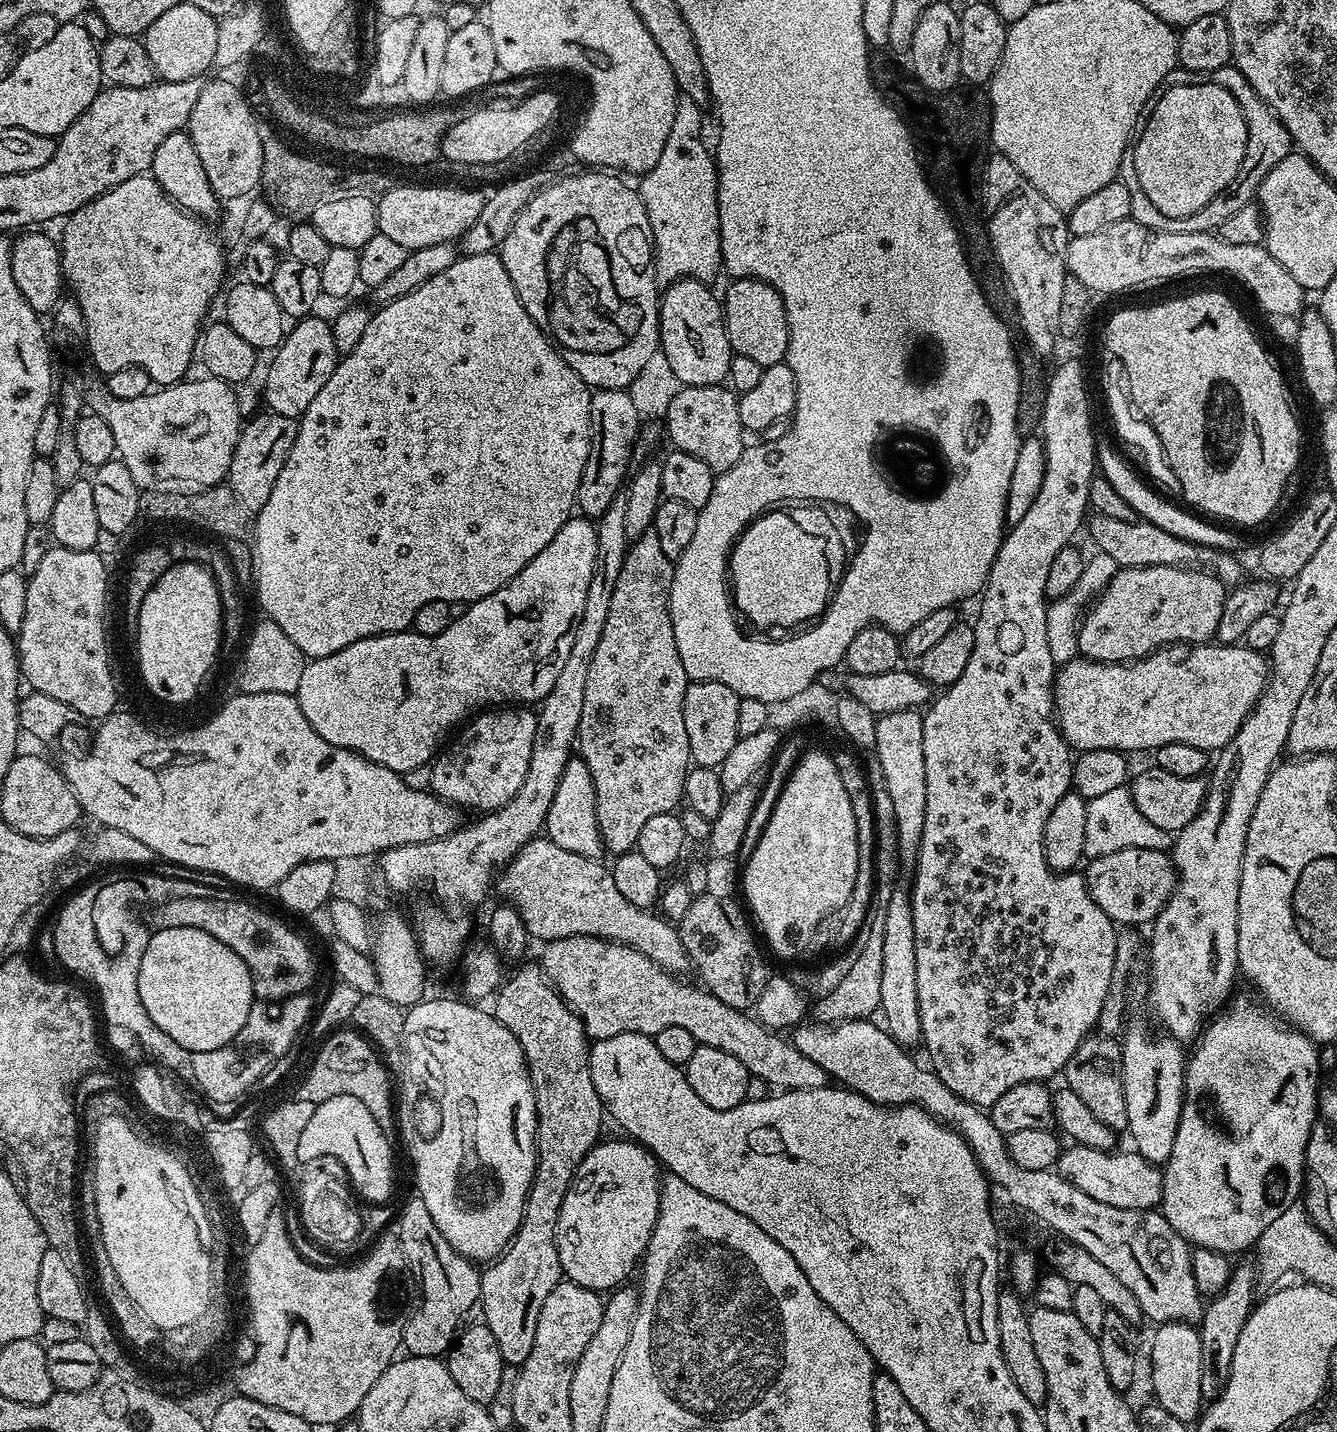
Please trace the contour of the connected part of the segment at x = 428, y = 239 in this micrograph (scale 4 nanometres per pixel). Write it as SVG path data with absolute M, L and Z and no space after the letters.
M408 184L405 188L393 186L379 197L376 205L376 227L379 235L391 238L398 242L398 246L406 249L421 248L422 246L434 246L438 242L447 244L459 241L460 237L474 226L478 214L482 214L485 193L472 186L440 186L444 188L419 188L416 184Z

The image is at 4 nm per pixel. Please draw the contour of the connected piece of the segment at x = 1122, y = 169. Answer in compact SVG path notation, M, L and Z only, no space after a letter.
M1235 66L1214 70L1210 74L1210 80L1234 96L1234 101L1241 108L1242 118L1246 122L1248 137L1246 138L1245 157L1242 158L1237 176L1204 209L1181 220L1171 220L1165 214L1160 214L1151 205L1149 198L1146 198L1133 168L1133 157L1128 154L1121 155L1118 179L1124 183L1126 190L1130 190L1131 219L1136 220L1142 226L1153 228L1159 232L1212 232L1219 230L1222 222L1226 222L1226 218L1230 218L1230 214L1234 214L1234 210L1253 203L1266 174L1270 174L1270 170L1274 170L1274 166L1278 166L1278 162L1282 162L1282 158L1286 158L1293 151L1294 145L1286 126L1282 126L1282 122L1276 117L1275 110L1266 102L1262 102L1262 98L1258 98L1254 86L1250 86L1250 82L1246 82L1246 78L1242 78L1242 74Z

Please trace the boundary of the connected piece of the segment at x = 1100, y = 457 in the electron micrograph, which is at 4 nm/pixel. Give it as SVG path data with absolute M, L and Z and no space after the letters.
M1101 439L1097 443L1096 462L1099 475L1104 476L1106 482L1110 482L1110 486L1114 486L1114 490L1118 490L1118 494L1129 504L1130 510L1136 512L1139 519L1150 522L1154 526L1158 526L1158 530L1166 530L1166 534L1174 534L1174 538L1182 538L1186 542L1219 548L1221 552L1235 553L1237 551L1236 547L1239 546L1240 540L1234 533L1227 532L1227 530L1232 530L1181 506L1179 503L1177 503L1178 505L1171 504L1173 501L1167 495L1157 491L1140 472L1141 477L1120 457L1119 450L1110 441Z

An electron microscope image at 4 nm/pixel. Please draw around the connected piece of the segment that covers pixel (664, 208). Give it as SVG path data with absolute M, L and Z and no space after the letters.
M677 95L674 110L674 126L670 126L670 138L662 146L662 155L649 172L639 177L638 191L642 206L646 206L646 218L652 227L652 246L656 265L657 285L667 286L676 280L702 280L712 282L722 272L722 246L718 226L718 174L710 144L704 141L704 116L702 106L694 98Z

